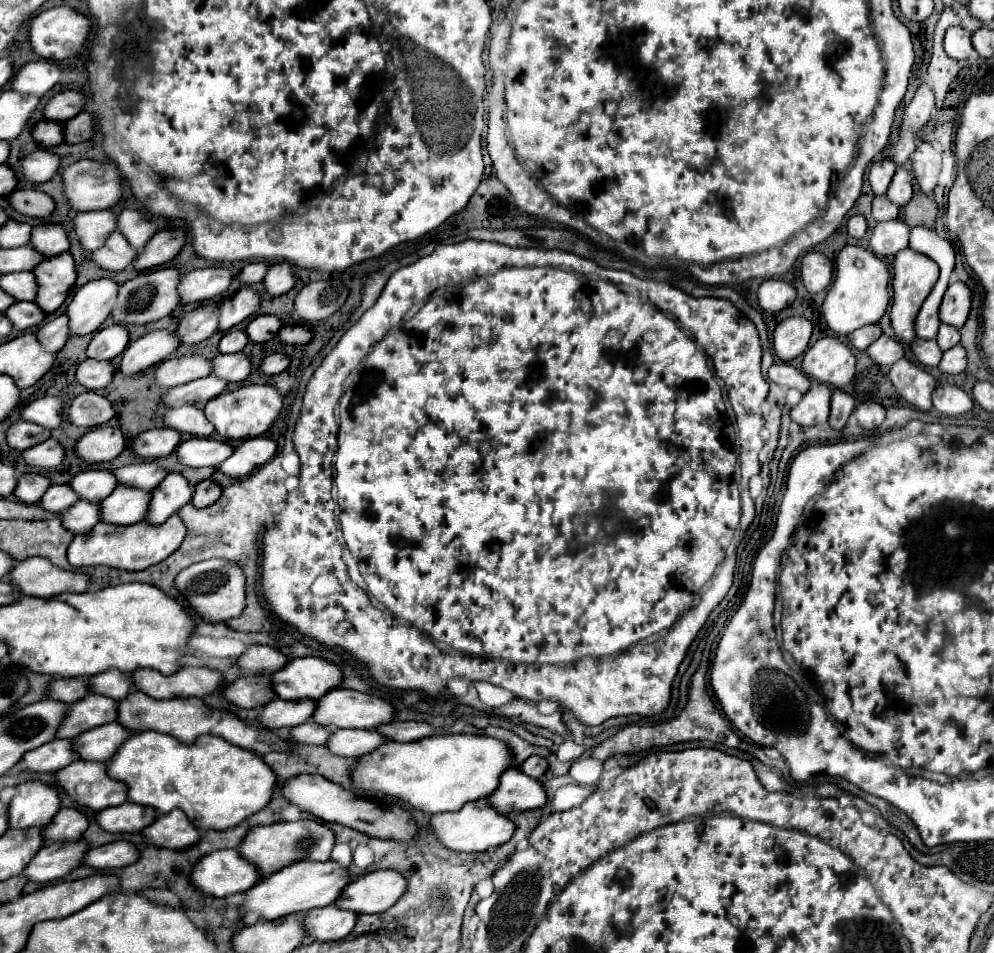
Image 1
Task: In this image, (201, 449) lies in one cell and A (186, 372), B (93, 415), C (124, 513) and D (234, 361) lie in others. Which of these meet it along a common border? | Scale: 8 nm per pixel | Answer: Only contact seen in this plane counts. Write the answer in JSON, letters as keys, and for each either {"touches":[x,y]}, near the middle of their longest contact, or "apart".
{"A":"apart","B":"apart","C":"apart","D":"apart"}

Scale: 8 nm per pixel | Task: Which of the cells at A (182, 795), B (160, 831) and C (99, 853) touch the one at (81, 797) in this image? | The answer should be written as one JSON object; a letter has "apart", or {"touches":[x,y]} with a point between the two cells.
{"A":{"touches":[118,780]},"B":"apart","C":"apart"}

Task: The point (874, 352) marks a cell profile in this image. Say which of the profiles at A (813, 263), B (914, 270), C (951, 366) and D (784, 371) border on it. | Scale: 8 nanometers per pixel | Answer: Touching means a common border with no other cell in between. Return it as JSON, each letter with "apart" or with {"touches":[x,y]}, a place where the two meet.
{"A":"apart","B":{"touches":[900,341]},"C":"apart","D":"apart"}

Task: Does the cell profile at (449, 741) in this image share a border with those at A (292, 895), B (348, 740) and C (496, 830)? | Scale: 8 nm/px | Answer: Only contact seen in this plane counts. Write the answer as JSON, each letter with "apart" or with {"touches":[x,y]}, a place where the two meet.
{"A":"apart","B":{"touches":[375,749]},"C":{"touches":[461,806]}}

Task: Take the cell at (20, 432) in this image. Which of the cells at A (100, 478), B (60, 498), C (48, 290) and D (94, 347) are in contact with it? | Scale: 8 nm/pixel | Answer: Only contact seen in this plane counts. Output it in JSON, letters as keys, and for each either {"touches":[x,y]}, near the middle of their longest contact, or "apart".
{"A":"apart","B":"apart","C":"apart","D":"apart"}

